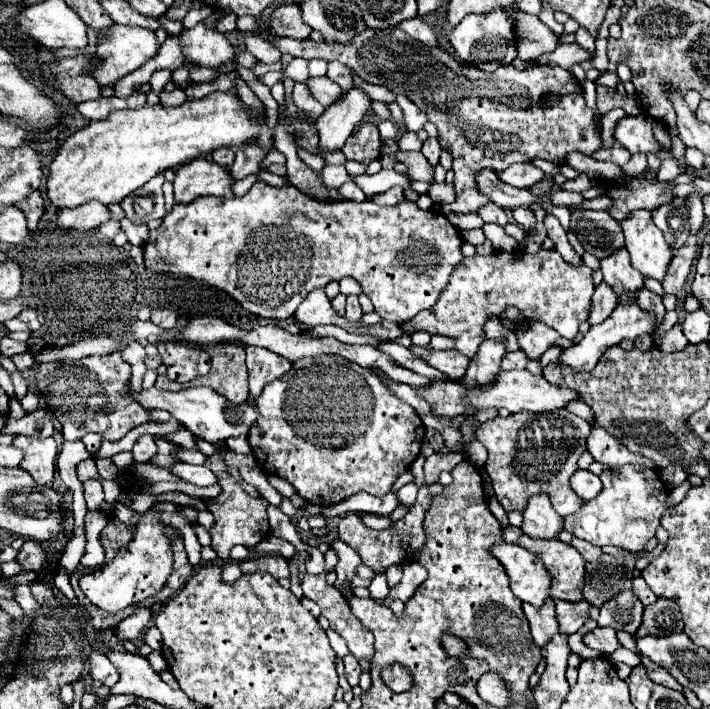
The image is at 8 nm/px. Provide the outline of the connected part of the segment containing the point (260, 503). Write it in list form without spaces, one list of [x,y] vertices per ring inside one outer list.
[[[214,444],[216,452],[212,456],[208,456],[206,460],[206,468],[212,470],[218,478],[218,484],[222,488],[222,492],[216,498],[208,498],[204,500],[204,504],[208,506],[208,510],[214,514],[215,524],[210,530],[212,542],[211,546],[222,560],[228,560],[228,554],[232,550],[232,546],[242,544],[242,546],[256,546],[260,540],[270,536],[270,526],[268,526],[268,502],[262,498],[252,498],[248,496],[242,486],[232,478],[232,474],[228,472],[228,466],[224,462],[224,458],[220,456],[220,452],[226,448],[226,444]]]

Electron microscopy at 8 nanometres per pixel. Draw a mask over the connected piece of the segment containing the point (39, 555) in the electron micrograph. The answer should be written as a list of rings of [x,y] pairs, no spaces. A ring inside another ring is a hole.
[[[26,540],[22,550],[16,556],[16,562],[20,564],[22,572],[30,572],[30,570],[38,572],[42,568],[42,564],[46,562],[46,552],[44,552],[44,548],[38,542]]]

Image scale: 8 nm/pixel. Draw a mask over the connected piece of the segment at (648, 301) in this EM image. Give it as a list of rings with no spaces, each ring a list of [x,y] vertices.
[[[646,288],[640,290],[636,302],[638,302],[640,308],[646,308],[646,310],[652,310],[652,306],[658,306],[658,298],[654,294],[650,294]]]

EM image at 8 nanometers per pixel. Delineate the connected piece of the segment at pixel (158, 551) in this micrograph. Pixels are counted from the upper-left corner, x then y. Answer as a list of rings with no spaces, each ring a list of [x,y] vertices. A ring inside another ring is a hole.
[[[148,510],[142,514],[131,541],[116,552],[114,560],[108,562],[108,568],[110,572],[102,572],[104,578],[100,578],[104,584],[98,582],[98,568],[90,574],[84,574],[78,582],[86,598],[106,612],[120,612],[134,602],[142,602],[144,598],[154,596],[166,584],[168,576],[172,574],[172,550],[170,538],[164,536],[164,528],[158,522],[158,512]],[[110,580],[116,580],[116,584],[110,584]]]

